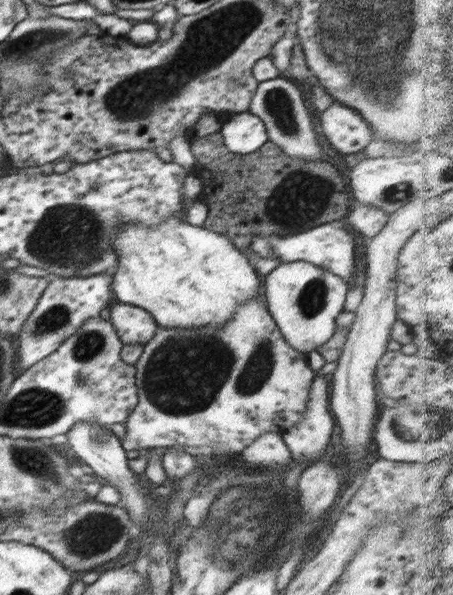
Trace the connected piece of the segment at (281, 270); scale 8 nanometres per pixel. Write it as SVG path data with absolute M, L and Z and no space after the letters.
M295 261L280 263L268 275L265 275L264 302L271 313L273 320L279 327L283 338L299 352L315 351L323 346L333 335L336 329L336 320L341 311L344 311L346 294L350 289L349 284L340 276L329 270L311 264L309 261Z

